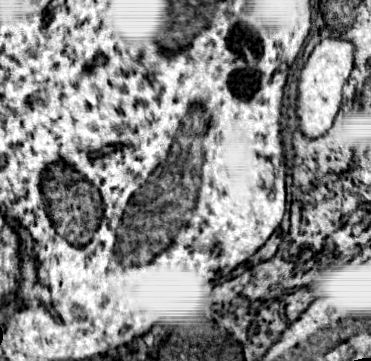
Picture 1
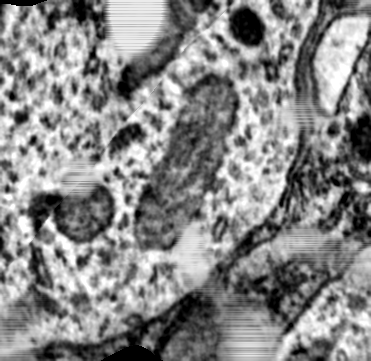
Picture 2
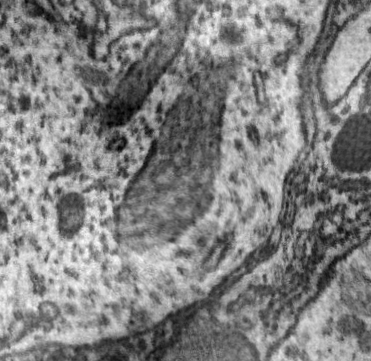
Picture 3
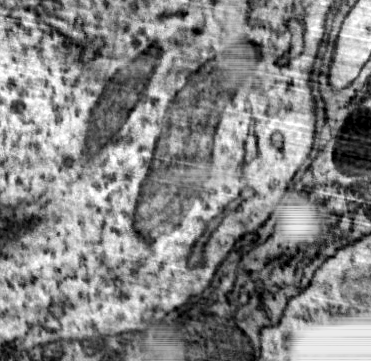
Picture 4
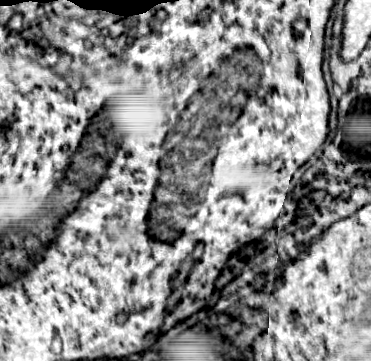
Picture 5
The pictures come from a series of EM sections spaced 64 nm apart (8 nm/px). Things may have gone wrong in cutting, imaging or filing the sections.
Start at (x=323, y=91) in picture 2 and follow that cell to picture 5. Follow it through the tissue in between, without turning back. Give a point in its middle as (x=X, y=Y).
(x=370, y=0)

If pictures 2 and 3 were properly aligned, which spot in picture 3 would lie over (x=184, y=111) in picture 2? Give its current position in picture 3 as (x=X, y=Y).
(x=169, y=122)

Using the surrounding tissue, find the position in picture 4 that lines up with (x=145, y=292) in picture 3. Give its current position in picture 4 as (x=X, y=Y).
(x=146, y=292)

